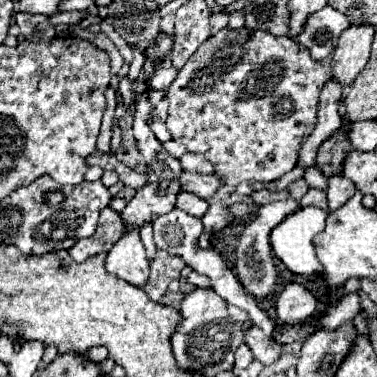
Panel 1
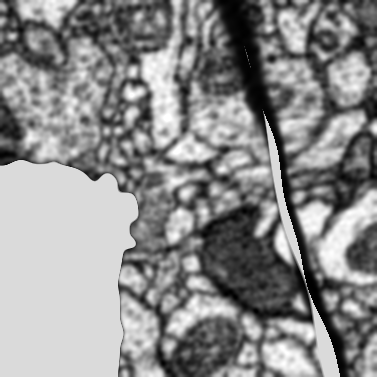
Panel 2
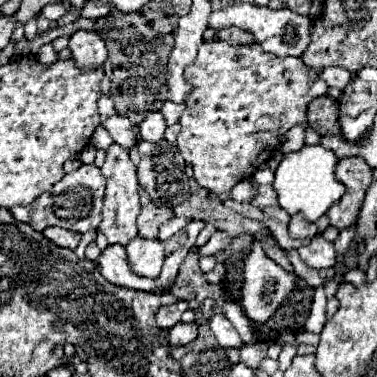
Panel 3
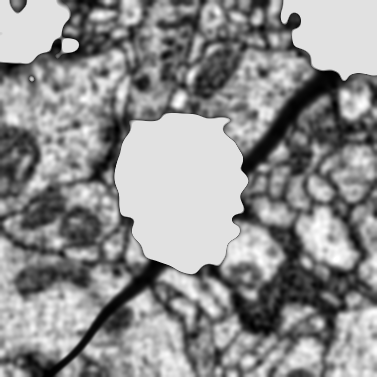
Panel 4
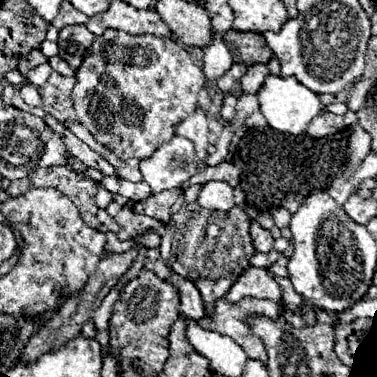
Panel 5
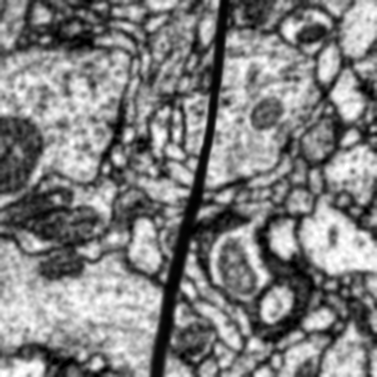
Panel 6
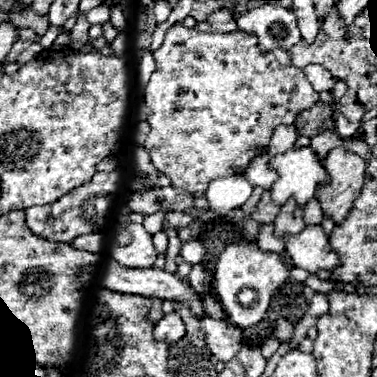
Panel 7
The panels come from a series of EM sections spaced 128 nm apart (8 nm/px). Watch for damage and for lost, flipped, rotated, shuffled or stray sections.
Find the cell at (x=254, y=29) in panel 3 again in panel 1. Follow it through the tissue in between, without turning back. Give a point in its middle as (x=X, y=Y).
(x=321, y=36)

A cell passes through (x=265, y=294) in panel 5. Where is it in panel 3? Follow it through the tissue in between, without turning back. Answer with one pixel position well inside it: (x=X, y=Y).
(x=122, y=207)

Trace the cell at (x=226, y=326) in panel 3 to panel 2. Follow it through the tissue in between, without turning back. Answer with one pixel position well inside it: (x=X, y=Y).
(x=248, y=355)

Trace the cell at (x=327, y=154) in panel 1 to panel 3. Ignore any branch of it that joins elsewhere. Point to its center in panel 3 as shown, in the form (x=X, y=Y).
(x=323, y=116)

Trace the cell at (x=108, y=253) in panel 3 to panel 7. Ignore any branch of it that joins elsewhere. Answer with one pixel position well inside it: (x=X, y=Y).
(x=144, y=282)

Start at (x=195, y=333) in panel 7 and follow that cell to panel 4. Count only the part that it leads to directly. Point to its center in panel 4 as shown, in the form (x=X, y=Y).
(x=200, y=349)

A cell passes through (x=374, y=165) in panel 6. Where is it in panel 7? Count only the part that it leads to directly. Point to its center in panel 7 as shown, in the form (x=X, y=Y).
(x=346, y=169)

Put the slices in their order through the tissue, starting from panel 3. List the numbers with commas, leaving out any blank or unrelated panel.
3, 7, 4, 6, 1, 2, 5

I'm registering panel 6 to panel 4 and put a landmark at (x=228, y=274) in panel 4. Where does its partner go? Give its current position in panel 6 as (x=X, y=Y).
(x=226, y=290)

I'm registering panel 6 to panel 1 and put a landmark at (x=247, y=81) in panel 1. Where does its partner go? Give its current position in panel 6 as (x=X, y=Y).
(x=235, y=80)

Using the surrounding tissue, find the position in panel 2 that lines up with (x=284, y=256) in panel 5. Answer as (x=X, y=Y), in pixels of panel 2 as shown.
(x=173, y=306)

